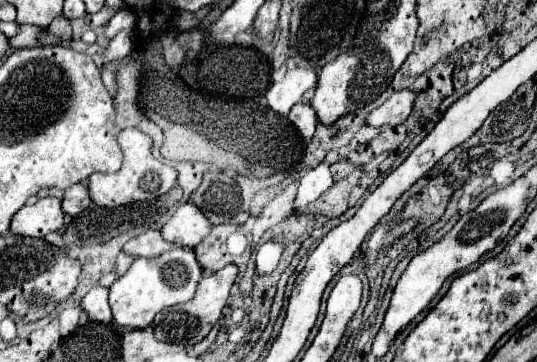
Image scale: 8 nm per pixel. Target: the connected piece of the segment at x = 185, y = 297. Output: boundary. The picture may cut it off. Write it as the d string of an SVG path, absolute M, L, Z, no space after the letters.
M176 247L158 257L134 259L124 277L118 277L110 287L110 309L114 321L124 327L144 329L152 323L154 315L176 303L186 303L194 297L196 285L202 279L202 269L190 247Z

